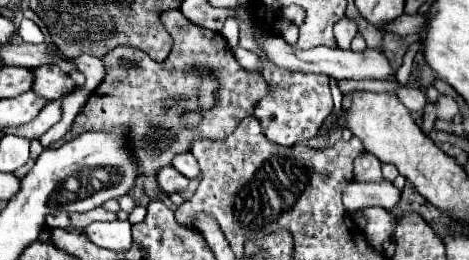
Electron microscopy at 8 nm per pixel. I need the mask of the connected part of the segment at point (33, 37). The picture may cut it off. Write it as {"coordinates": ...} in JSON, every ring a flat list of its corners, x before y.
{"coordinates":[[23,18,21,26,19,26,19,36,29,42,29,44,41,44,43,42,43,32,39,30,39,26,27,18]]}

